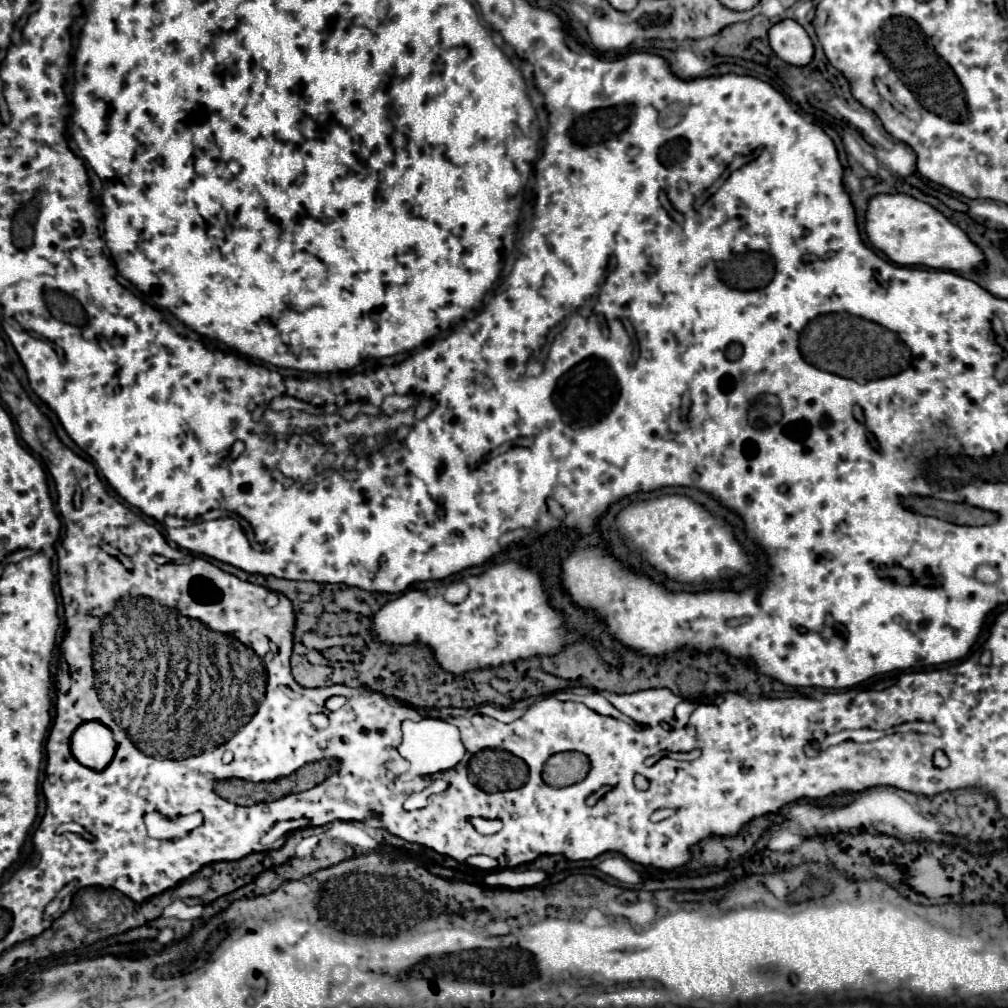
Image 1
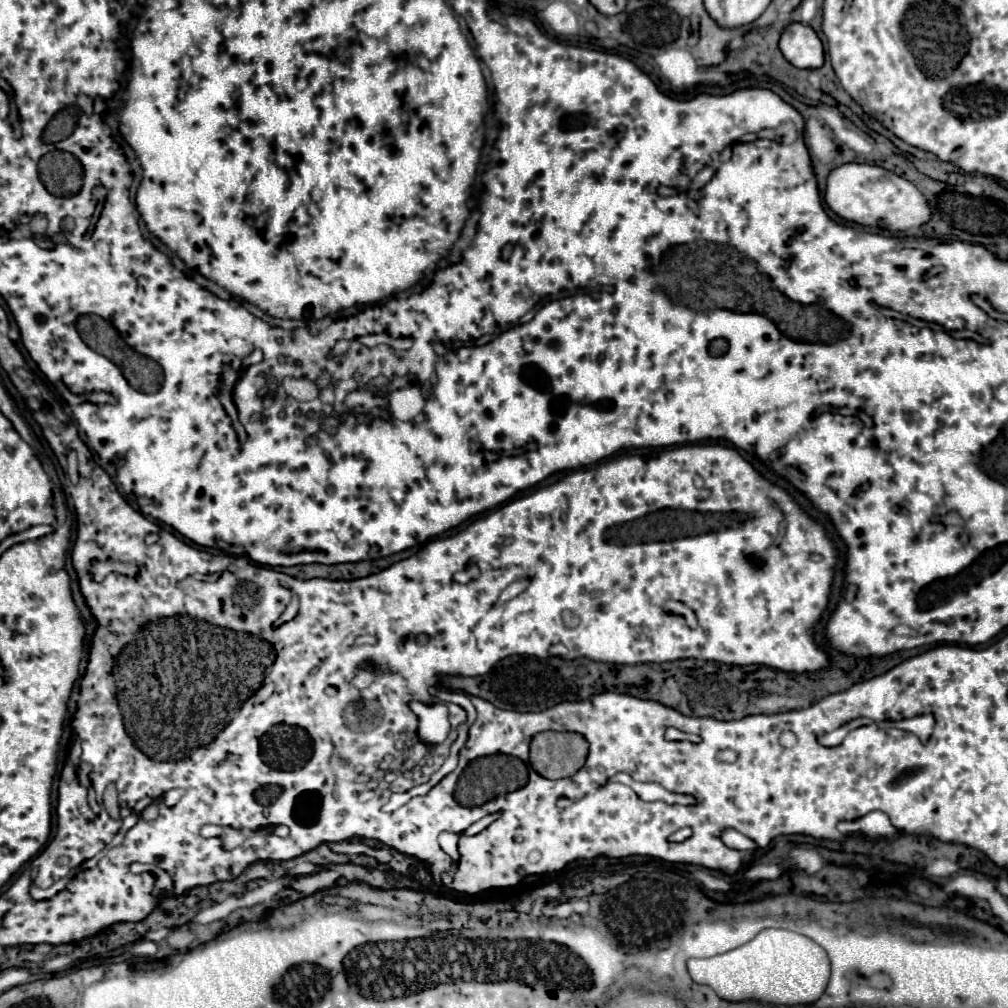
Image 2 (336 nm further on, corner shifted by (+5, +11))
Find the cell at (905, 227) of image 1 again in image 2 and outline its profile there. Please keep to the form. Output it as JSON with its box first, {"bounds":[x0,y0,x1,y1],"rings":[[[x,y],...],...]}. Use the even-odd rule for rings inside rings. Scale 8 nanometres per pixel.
{"bounds":[825,164,931,232],"rings":[[[843,164],[835,168],[827,178],[825,192],[827,206],[841,218],[857,222],[861,226],[883,228],[887,232],[903,232],[909,228],[921,228],[931,220],[931,208],[925,196],[905,178],[879,166],[869,164]]]}

